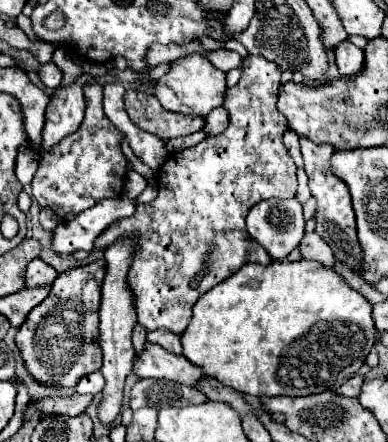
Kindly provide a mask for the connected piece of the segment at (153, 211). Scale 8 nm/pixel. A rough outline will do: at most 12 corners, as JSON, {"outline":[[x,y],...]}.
{"outline":[[242,61],[224,133],[176,151],[158,197],[96,239],[136,237],[146,331],[272,259],[244,227],[296,197],[280,67]]}

